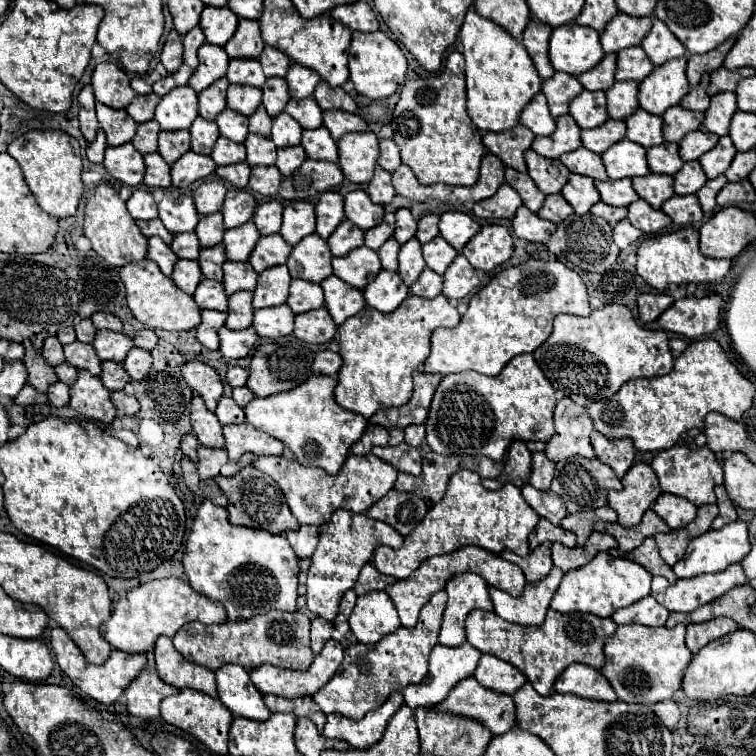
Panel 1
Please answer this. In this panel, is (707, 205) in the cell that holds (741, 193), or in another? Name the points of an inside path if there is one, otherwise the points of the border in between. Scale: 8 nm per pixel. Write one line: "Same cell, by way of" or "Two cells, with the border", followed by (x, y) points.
Two cells, with the border (718, 208), (716, 204), (717, 195), (728, 182)

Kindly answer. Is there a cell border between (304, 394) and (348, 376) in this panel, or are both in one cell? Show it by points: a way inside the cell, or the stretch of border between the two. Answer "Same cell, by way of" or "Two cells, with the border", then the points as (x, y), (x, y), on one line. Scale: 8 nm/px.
Two cells, with the border (337, 378), (338, 383), (334, 390), (335, 401), (343, 409), (358, 413), (368, 420)

